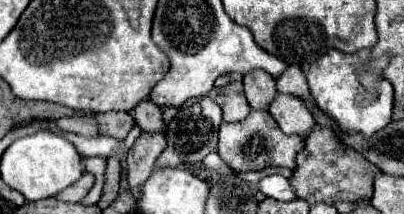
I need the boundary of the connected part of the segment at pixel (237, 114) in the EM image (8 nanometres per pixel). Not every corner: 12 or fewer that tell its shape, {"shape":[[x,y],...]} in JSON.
{"shape":[[240,81],[212,89],[226,123],[246,119],[252,109]]}

